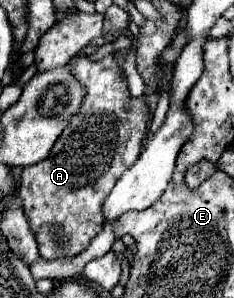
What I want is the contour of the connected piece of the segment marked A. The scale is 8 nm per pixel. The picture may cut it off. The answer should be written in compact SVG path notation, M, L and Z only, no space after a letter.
M79 55L71 61L71 73L87 89L81 107L71 117L71 123L63 129L59 139L55 141L49 157L23 169L21 187L17 189L17 197L21 199L23 211L39 241L39 253L47 261L79 255L83 249L87 249L91 239L101 231L105 223L103 201L113 189L123 169L129 167L139 157L143 137L147 133L147 123L151 119L147 97L145 95L133 97L129 93L125 73L113 55L105 55L101 61L91 61L87 55Z

